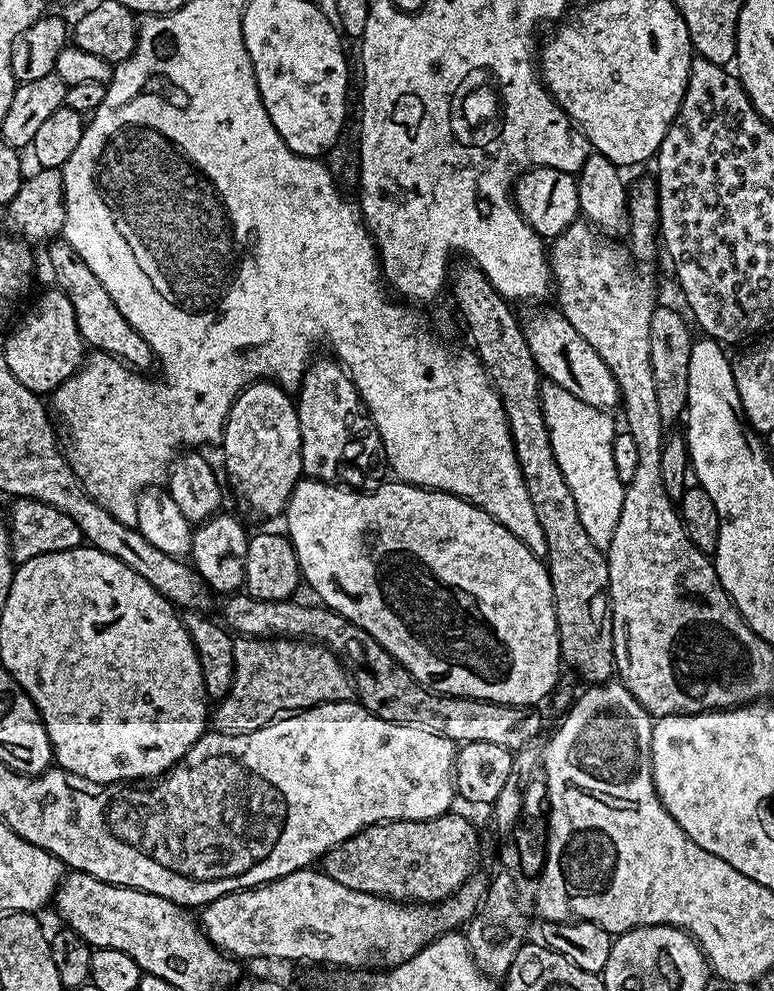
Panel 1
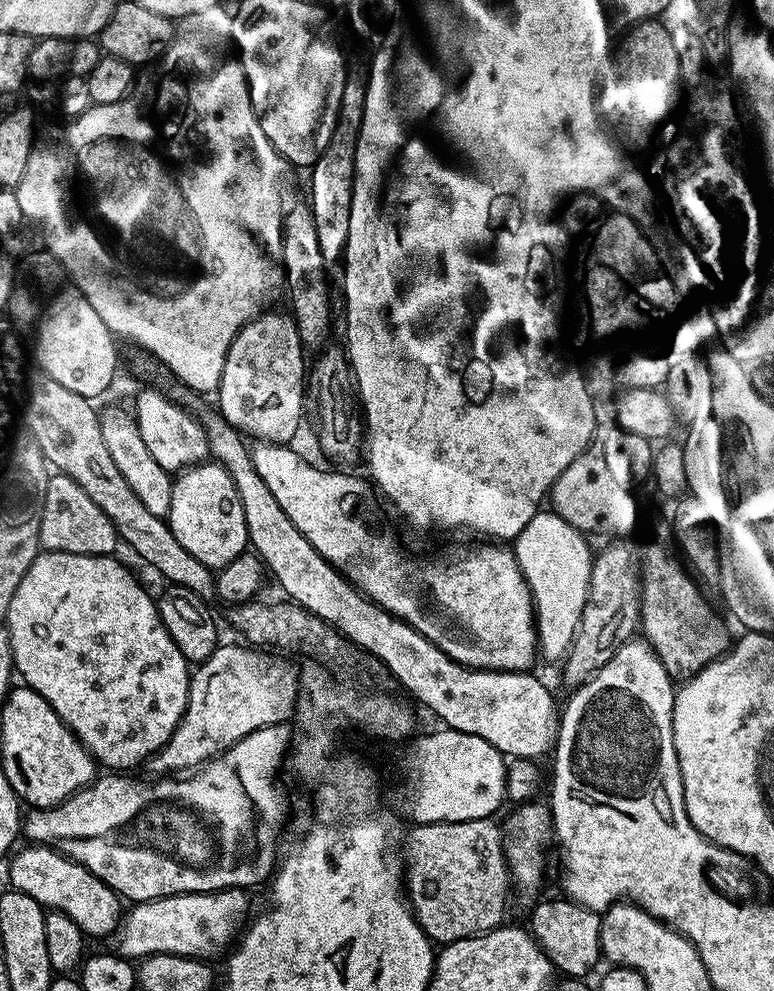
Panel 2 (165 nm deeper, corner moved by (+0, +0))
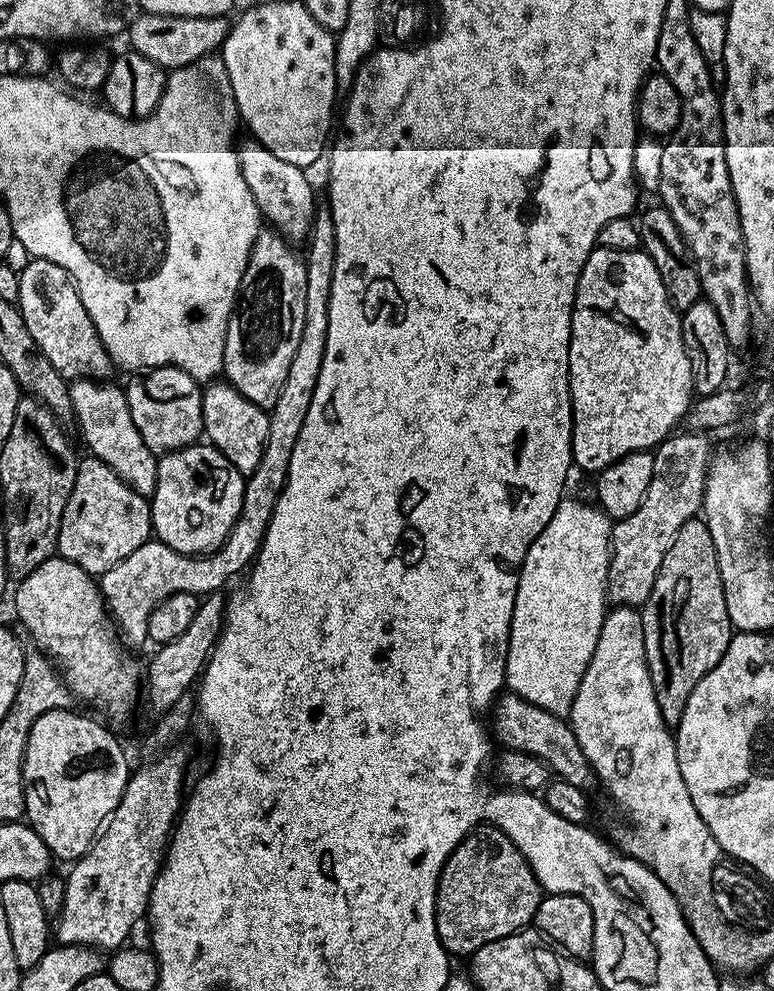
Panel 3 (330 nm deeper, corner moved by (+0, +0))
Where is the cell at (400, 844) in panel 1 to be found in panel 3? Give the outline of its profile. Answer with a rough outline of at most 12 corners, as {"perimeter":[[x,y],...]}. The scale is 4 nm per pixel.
{"perimeter":[[483,823],[436,887],[449,957],[529,927],[542,889],[518,846]]}

